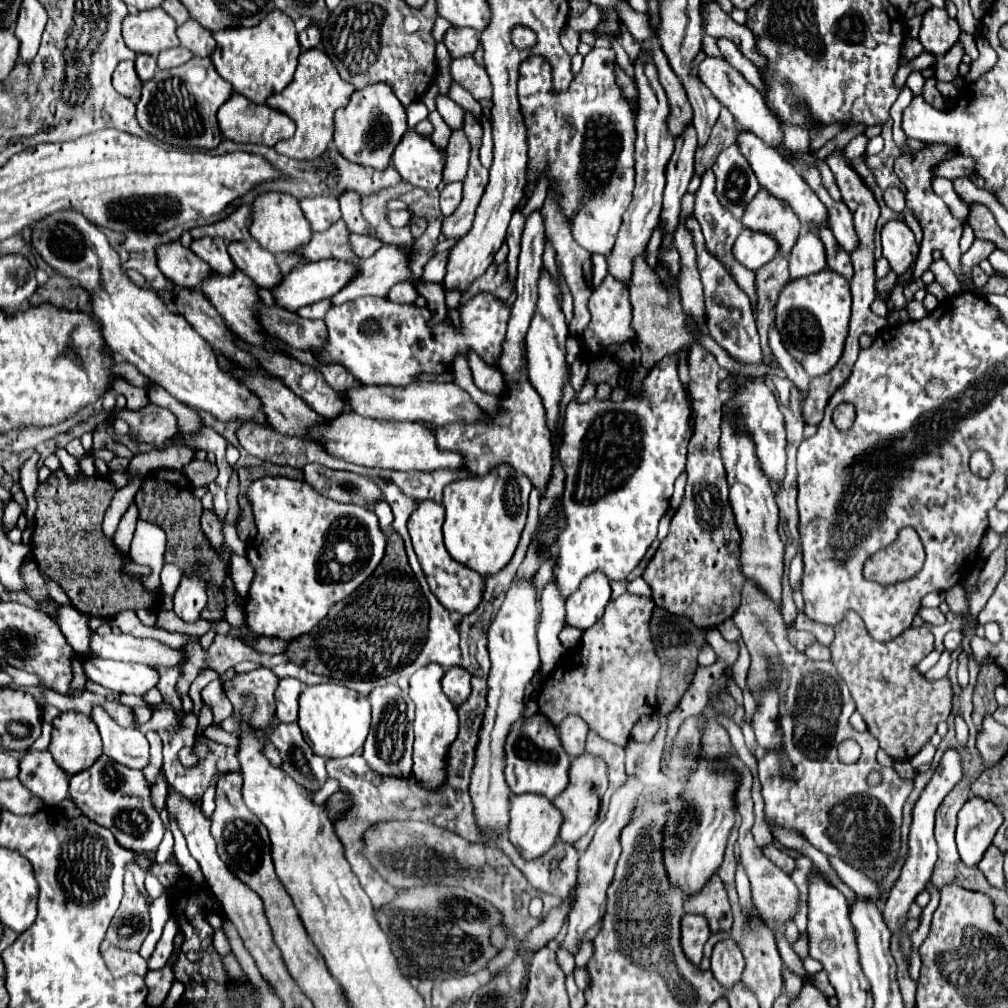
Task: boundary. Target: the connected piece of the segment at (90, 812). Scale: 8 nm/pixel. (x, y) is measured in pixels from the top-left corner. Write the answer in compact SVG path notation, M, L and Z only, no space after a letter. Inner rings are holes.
M101 754L91 768L71 776L69 796L83 814L101 826L107 826L115 834L115 840L129 850L157 850L163 840L165 822L153 806L151 784L141 770L127 768Z

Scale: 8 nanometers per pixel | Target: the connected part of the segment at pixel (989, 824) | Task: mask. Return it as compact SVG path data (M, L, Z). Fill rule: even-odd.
M969 798L957 816L957 850L967 866L977 866L983 852L991 846L1003 814L991 800Z

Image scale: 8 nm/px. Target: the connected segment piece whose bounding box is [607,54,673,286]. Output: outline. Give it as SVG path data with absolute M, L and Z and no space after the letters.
M639 54L635 60L635 78L637 78L637 88L639 88L639 106L637 106L637 142L635 142L635 190L633 190L633 200L631 206L627 208L623 216L623 224L617 236L617 242L607 256L609 264L609 274L613 274L619 282L625 286L629 284L631 278L631 268L633 268L633 256L643 254L661 214L661 200L663 200L663 186L665 186L665 166L671 158L673 150L673 138L667 136L667 96L663 96L663 88L657 82L657 70L647 58L647 54Z

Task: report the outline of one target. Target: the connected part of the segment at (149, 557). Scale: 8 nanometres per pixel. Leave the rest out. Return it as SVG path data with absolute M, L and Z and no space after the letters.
M137 522L137 530L131 542L131 560L137 564L145 564L151 568L151 574L143 576L143 585L151 592L160 595L160 605L163 610L173 609L173 600L167 596L160 581L161 568L163 568L163 552L165 552L165 532L151 522Z

